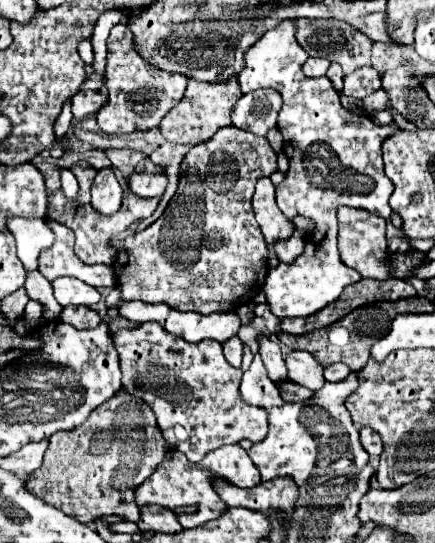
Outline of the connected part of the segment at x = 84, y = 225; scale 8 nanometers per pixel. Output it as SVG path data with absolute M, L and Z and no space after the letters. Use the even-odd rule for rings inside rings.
M88 162L74 164L74 166L70 166L70 170L74 172L74 176L80 182L78 198L76 200L68 200L60 190L58 192L52 192L48 196L48 212L46 218L56 220L56 222L68 226L70 230L74 230L76 236L74 252L85 264L105 263L106 265L112 265L116 260L116 248L112 248L112 236L124 232L132 222L136 222L136 220L140 220L144 216L150 216L156 210L160 198L140 198L136 194L128 194L126 192L124 204L122 204L122 208L116 214L112 214L112 216L98 216L92 210L92 206L90 206L90 186L92 186L92 180L94 180L94 176L96 176L98 170L92 168ZM92 216L96 216L96 220L92 220Z

